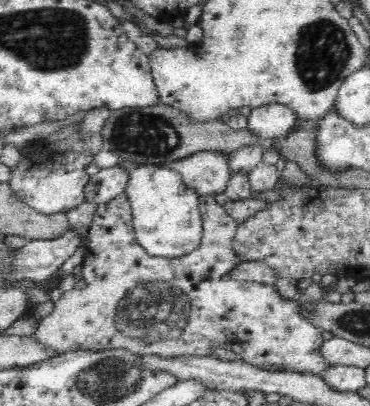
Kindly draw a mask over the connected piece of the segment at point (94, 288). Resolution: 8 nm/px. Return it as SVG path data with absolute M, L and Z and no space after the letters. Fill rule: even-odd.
M126 192L119 194L116 198L109 199L108 202L102 202L98 204L94 220L91 222L85 249L85 259L82 263L82 272L79 277L82 277L88 286L84 290L64 290L63 296L54 303L52 314L42 318L39 323L38 334L32 338L36 341L54 349L56 351L62 351L66 353L76 350L90 350L90 351L104 351L108 349L126 349L133 355L155 355L158 357L215 357L215 348L223 343L233 343L234 345L246 342L248 348L244 350L240 359L249 365L261 368L262 370L291 370L292 372L303 373L311 372L312 375L322 376L325 370L331 366L331 364L324 358L322 346L324 338L322 338L323 332L301 317L299 312L299 303L294 299L283 299L277 288L272 285L260 284L258 282L238 282L234 280L224 280L224 276L229 274L240 262L240 257L236 256L234 249L230 248L230 242L232 242L232 236L236 234L237 222L232 218L226 209L220 204L216 203L216 199L212 195L200 196L199 209L203 220L203 236L200 240L200 244L189 254L180 255L176 258L152 256L148 254L143 246L137 243L135 237L133 220L131 215L131 204Z

